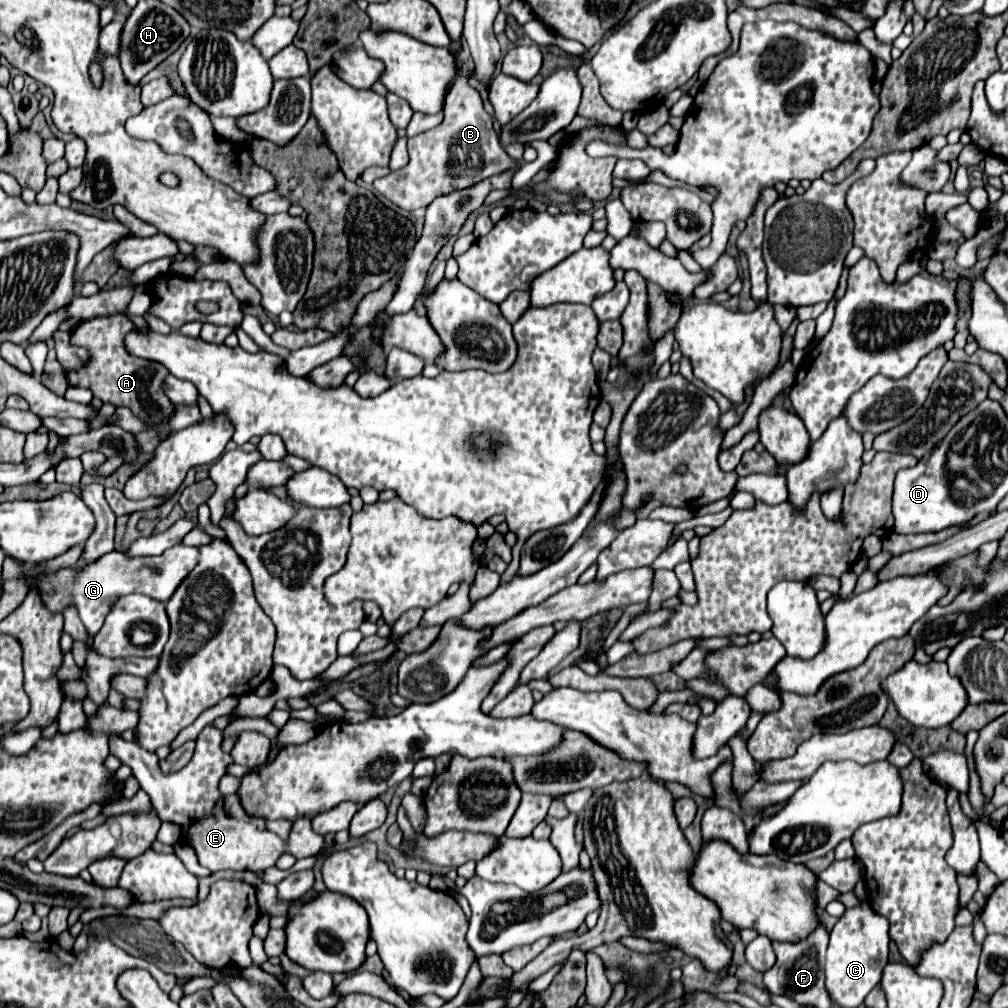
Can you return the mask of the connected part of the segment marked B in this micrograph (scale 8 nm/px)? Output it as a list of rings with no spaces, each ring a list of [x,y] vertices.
[[[472,56],[471,59],[458,59],[458,64],[460,76],[446,95],[442,124],[408,138],[408,164],[372,182],[376,192],[392,200],[402,210],[426,208],[436,196],[470,188],[498,172],[506,172],[508,168],[518,170],[524,164],[524,160],[516,160],[506,154],[492,128],[492,116],[482,106],[480,94],[468,86],[467,73],[474,69]]]

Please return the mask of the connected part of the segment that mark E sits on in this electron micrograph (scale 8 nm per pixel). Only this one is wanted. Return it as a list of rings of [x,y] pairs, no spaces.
[[[208,724],[196,740],[198,744],[194,758],[180,772],[174,774],[162,774],[156,754],[148,752],[146,748],[140,748],[134,742],[122,740],[120,734],[110,736],[108,744],[112,754],[120,758],[122,764],[128,764],[132,768],[132,774],[138,778],[142,790],[150,796],[152,806],[156,808],[160,820],[180,826],[182,842],[196,852],[200,866],[206,866],[212,872],[218,870],[264,872],[276,866],[278,858],[284,852],[292,854],[296,860],[318,854],[324,846],[324,838],[312,830],[312,822],[308,818],[296,820],[292,824],[288,840],[282,840],[278,834],[270,830],[258,830],[254,822],[236,820],[234,816],[226,814],[224,796],[218,790],[218,782],[226,774],[228,766],[234,764],[234,760],[230,754],[222,752],[222,740],[224,732]]]

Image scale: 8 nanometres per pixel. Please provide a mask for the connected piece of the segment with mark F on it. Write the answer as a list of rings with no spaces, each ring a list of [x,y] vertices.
[[[818,920],[816,928],[808,934],[808,938],[800,940],[798,944],[784,944],[772,942],[776,952],[776,964],[764,972],[764,984],[770,992],[786,994],[800,1004],[832,1004],[828,990],[824,986],[824,962],[826,962],[826,946],[828,946],[828,930]]]

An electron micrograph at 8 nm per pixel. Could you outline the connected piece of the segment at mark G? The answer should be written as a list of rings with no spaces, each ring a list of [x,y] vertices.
[[[184,544],[170,548],[162,556],[146,556],[146,558],[126,558],[122,552],[114,550],[96,560],[94,564],[86,566],[82,572],[66,568],[50,574],[40,574],[32,578],[32,584],[40,584],[44,604],[52,612],[62,612],[64,606],[76,604],[88,636],[96,636],[96,632],[104,624],[104,618],[108,616],[112,602],[118,600],[122,594],[138,592],[154,600],[166,602],[172,596],[172,592],[176,592],[176,588],[184,582],[188,572],[196,568],[196,564],[198,564],[198,548],[190,548]]]

